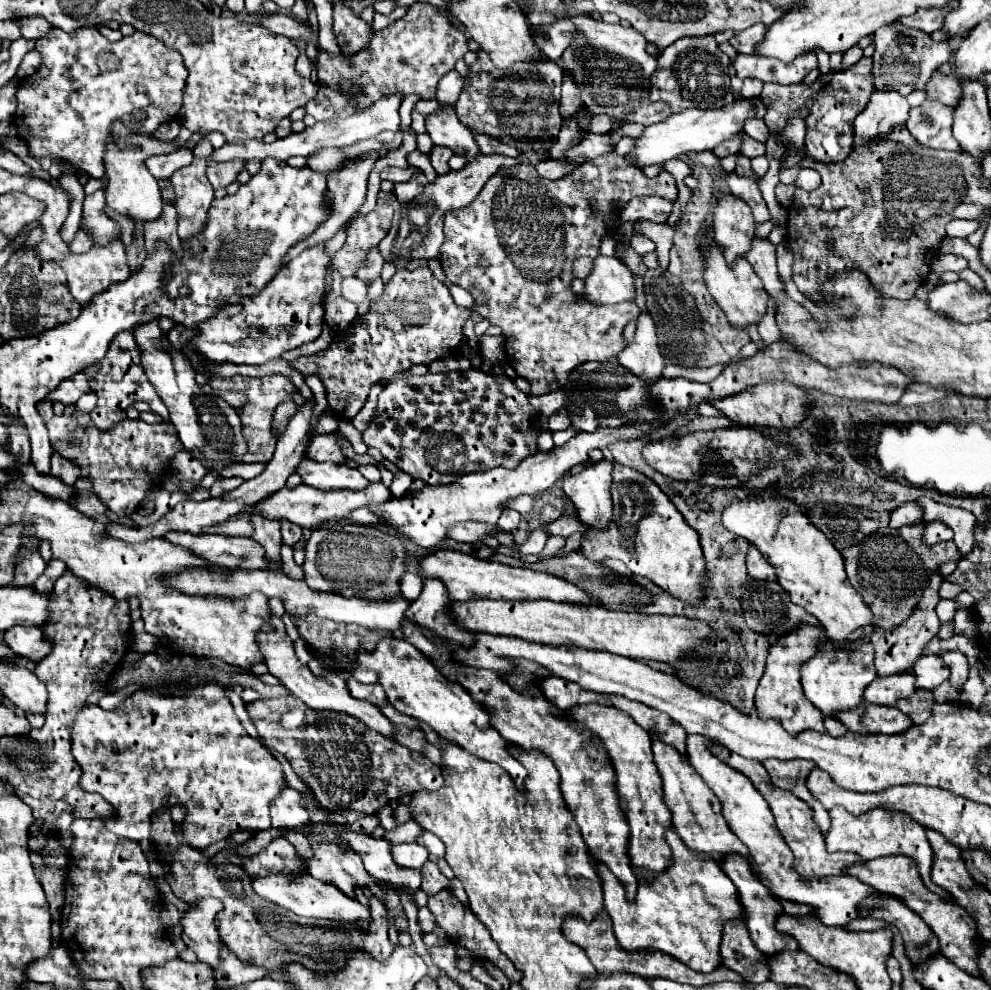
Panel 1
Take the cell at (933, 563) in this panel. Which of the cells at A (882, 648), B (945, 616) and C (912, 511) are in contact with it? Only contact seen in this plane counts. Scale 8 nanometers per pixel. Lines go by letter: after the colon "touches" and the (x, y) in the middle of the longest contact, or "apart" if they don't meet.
A: touches (914, 607)
B: apart
C: touches (904, 525)

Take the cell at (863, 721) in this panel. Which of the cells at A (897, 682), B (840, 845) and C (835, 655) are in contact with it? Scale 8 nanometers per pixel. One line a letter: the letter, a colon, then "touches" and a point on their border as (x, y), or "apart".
A: touches (879, 705)
B: apart
C: touches (849, 709)

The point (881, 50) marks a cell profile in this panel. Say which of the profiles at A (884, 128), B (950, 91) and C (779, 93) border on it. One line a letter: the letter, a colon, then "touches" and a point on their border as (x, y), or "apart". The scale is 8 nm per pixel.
A: touches (891, 89)
B: touches (930, 79)
C: touches (870, 73)

